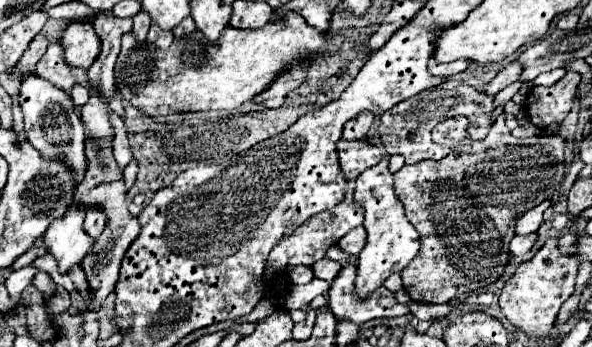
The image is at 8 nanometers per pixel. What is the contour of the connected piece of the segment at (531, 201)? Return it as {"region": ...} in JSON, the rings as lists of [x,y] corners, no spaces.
{"region":[[[499,115],[487,139],[481,143],[493,149],[481,153],[451,153],[439,161],[419,161],[415,165],[401,167],[393,175],[395,191],[405,207],[407,219],[421,235],[421,249],[417,257],[401,271],[403,289],[417,303],[449,303],[451,299],[467,293],[467,285],[473,281],[497,281],[505,273],[505,265],[511,261],[509,241],[515,237],[515,219],[551,199],[553,191],[563,183],[567,161],[565,139],[561,135],[517,139],[505,125],[505,117]]]}

